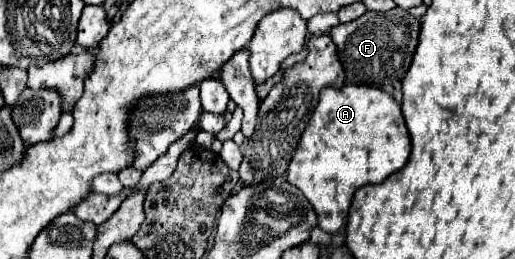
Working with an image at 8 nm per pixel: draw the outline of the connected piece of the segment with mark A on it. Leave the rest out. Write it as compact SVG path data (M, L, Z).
M347 84L339 89L325 87L319 96L319 104L299 140L295 156L287 168L287 180L295 184L315 208L319 228L335 234L347 222L355 190L365 184L383 182L389 174L401 170L409 158L409 152L409 132L401 116L401 106L393 100L393 96L381 92L379 88L357 84Z

